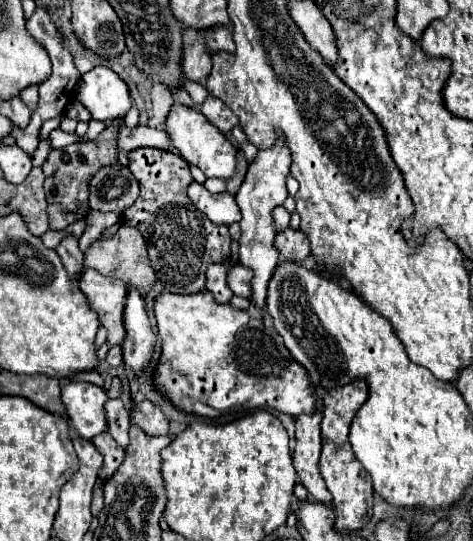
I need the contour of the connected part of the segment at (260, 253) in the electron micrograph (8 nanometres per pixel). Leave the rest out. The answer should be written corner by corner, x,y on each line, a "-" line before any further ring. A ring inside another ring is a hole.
278,131
276,143
270,149
260,149
254,157
254,161
248,167
246,179
240,187
240,191
236,193
236,203
242,211
242,221
240,221
240,229
242,229
242,237
240,237
240,263
244,267
250,267
254,271
254,279
252,279
252,303
256,307
264,305
266,299
266,289
268,289
268,281
274,275
274,269
278,265
278,251
274,249
274,221
272,221
272,209
282,205
284,199
288,197
288,189
286,189
286,177
290,173
290,149
282,137
282,133

